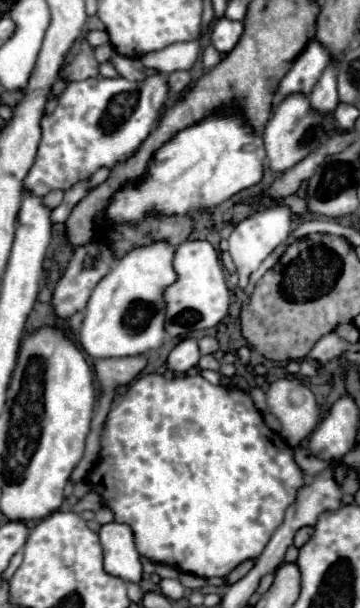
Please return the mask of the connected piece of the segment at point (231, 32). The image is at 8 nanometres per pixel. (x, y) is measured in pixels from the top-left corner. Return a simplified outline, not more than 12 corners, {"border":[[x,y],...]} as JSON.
{"border":[[217,17],[211,45],[229,53],[243,35],[243,23]]}

